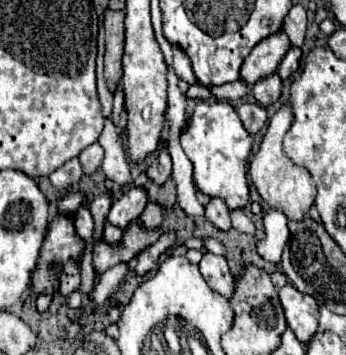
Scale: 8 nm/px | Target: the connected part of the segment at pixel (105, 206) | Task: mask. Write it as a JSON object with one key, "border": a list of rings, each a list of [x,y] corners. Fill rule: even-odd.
{"border":[[[100,195],[98,199],[94,199],[90,203],[90,213],[94,217],[94,243],[98,243],[102,239],[104,221],[106,221],[106,215],[110,211],[110,205],[112,205],[112,197],[110,195]]]}

